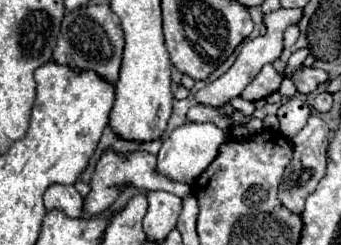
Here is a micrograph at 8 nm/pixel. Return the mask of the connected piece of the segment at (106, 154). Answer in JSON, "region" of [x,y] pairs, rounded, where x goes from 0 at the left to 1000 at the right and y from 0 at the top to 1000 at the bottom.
{"region":[[[317,604],[317,612],[305,612],[293,629],[293,653],[287,653],[282,694],[276,694],[276,718],[264,735],[264,784],[246,808],[246,849],[240,857],[252,873],[299,873],[346,808],[346,792],[352,792],[352,776],[364,759],[399,759],[399,767],[428,776],[428,784],[440,784],[440,776],[487,776],[499,792],[528,800],[534,816],[563,792],[563,767],[551,751],[504,743],[487,718],[475,718],[475,710],[457,702],[457,637],[452,629],[411,612],[411,620],[387,620],[375,637],[352,637],[352,629],[340,629],[334,612]]]}

